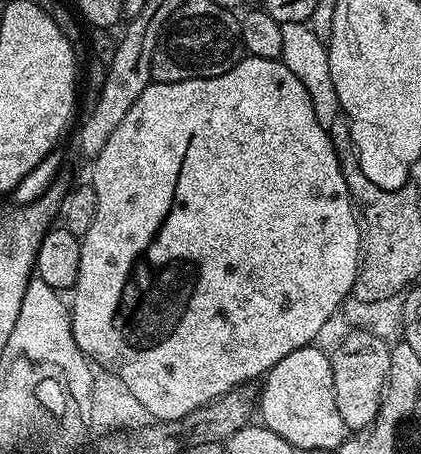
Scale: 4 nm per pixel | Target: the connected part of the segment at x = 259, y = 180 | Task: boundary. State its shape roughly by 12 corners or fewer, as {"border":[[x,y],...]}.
{"border":[[281,60],[93,160],[77,348],[175,421],[316,341],[361,222]]}

